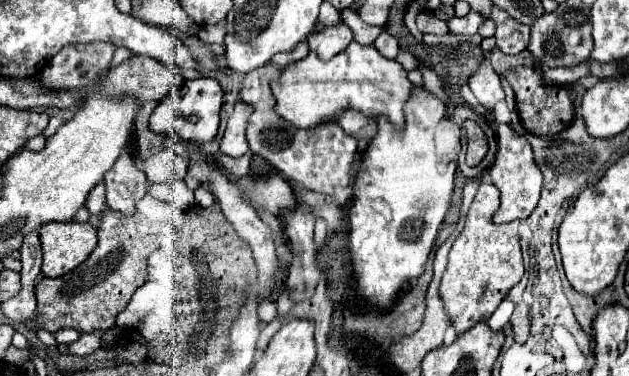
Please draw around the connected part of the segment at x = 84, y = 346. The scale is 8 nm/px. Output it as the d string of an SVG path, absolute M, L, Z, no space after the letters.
M98 329L96 333L82 333L78 337L78 341L70 343L62 353L64 355L78 355L78 357L84 357L84 355L90 355L92 351L96 351L100 345L102 345L102 335L106 331Z

